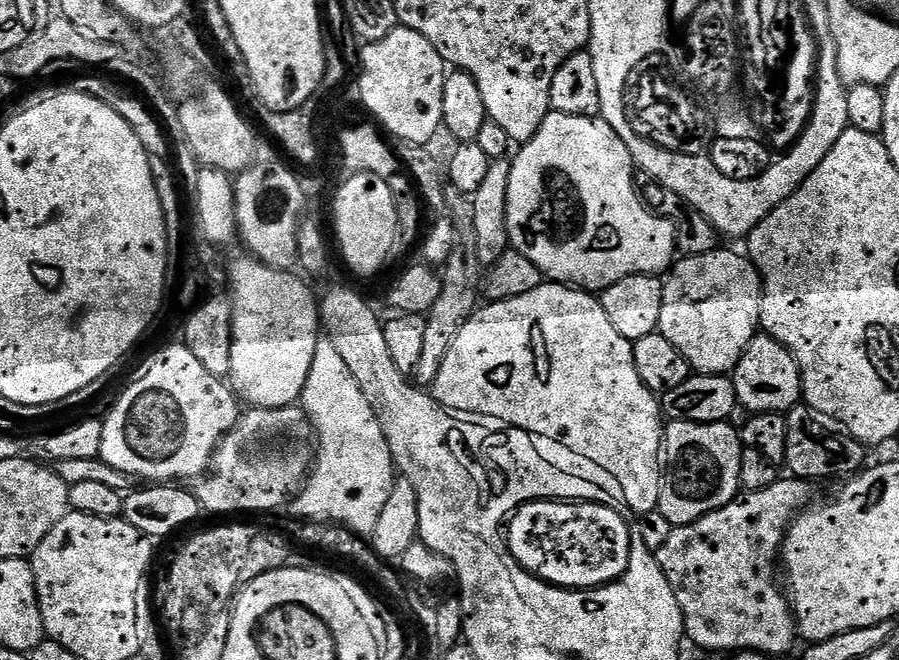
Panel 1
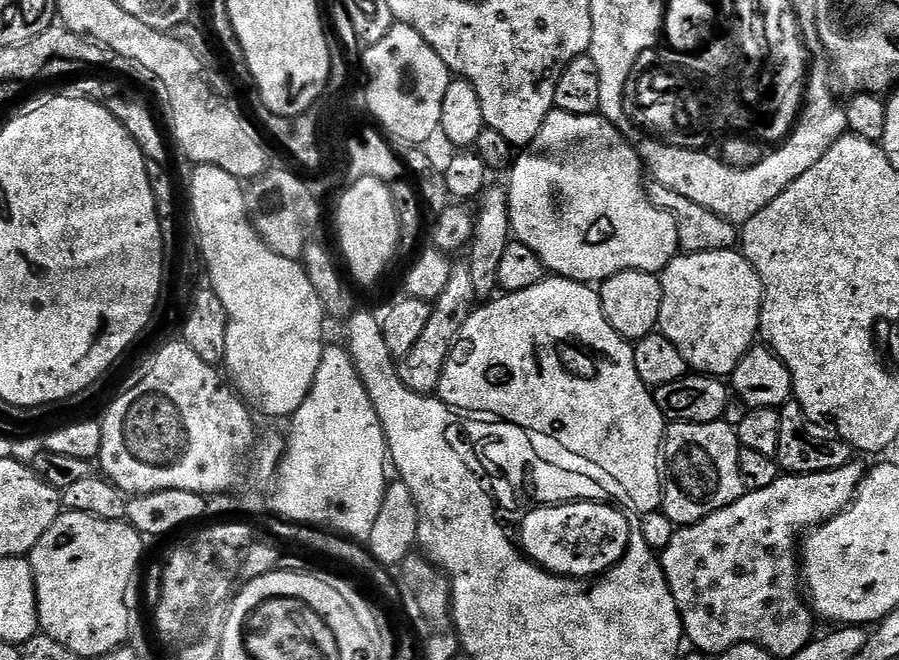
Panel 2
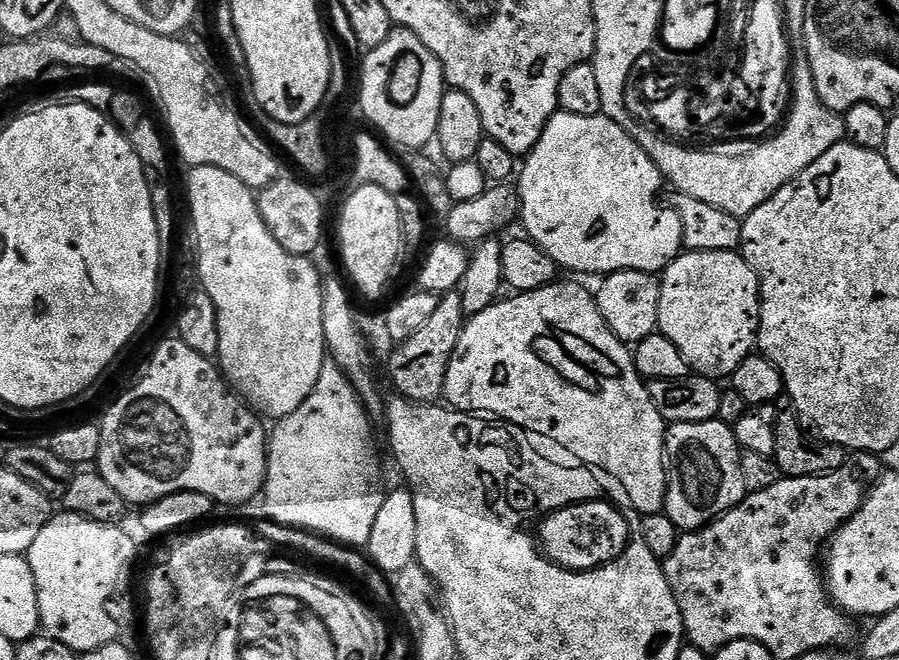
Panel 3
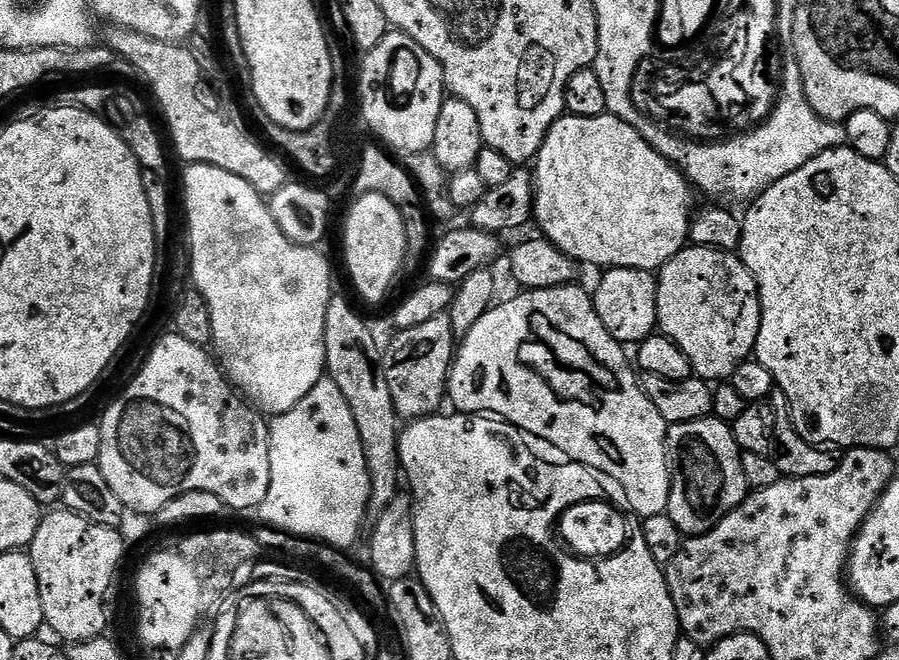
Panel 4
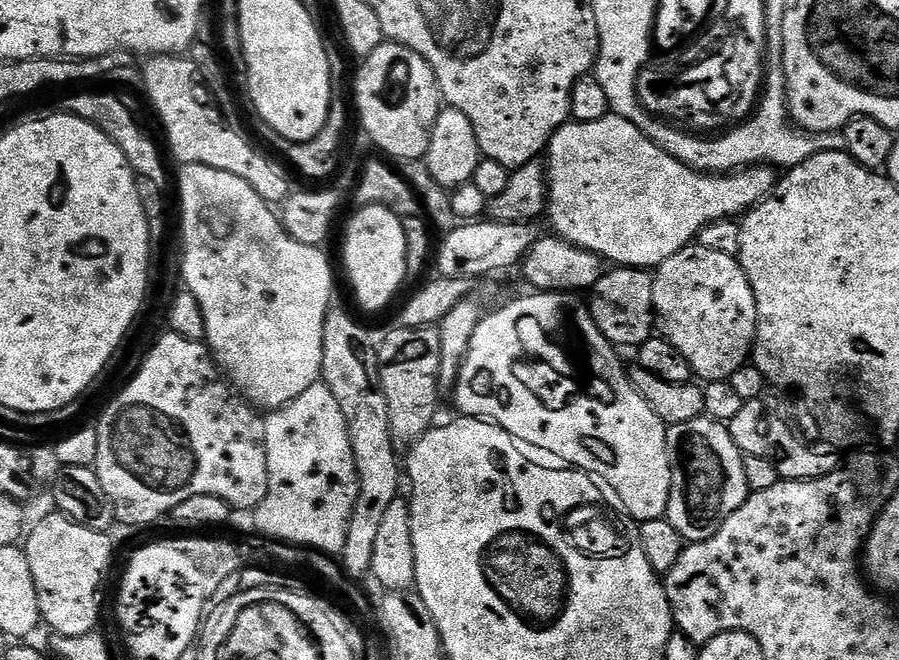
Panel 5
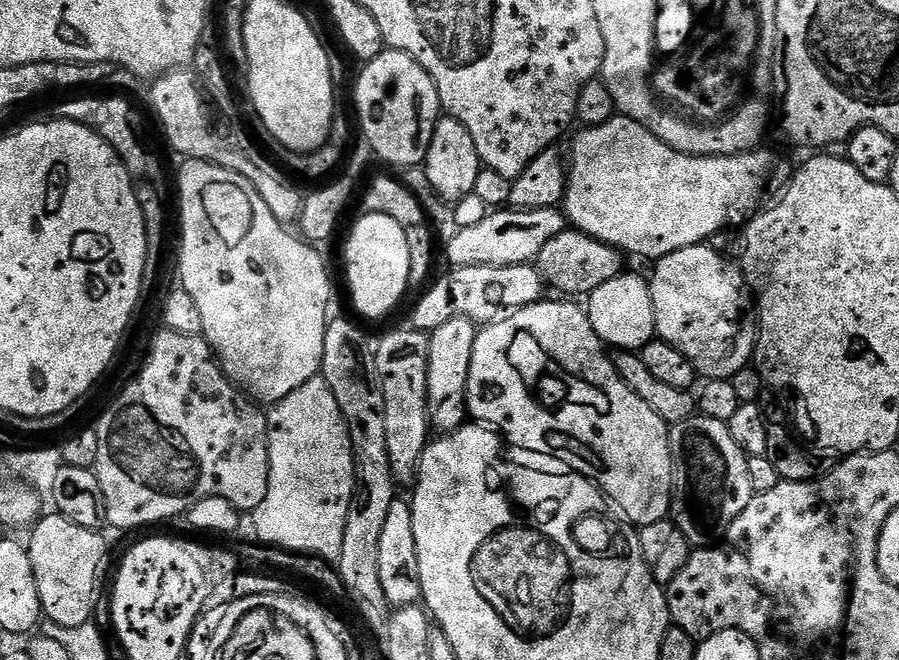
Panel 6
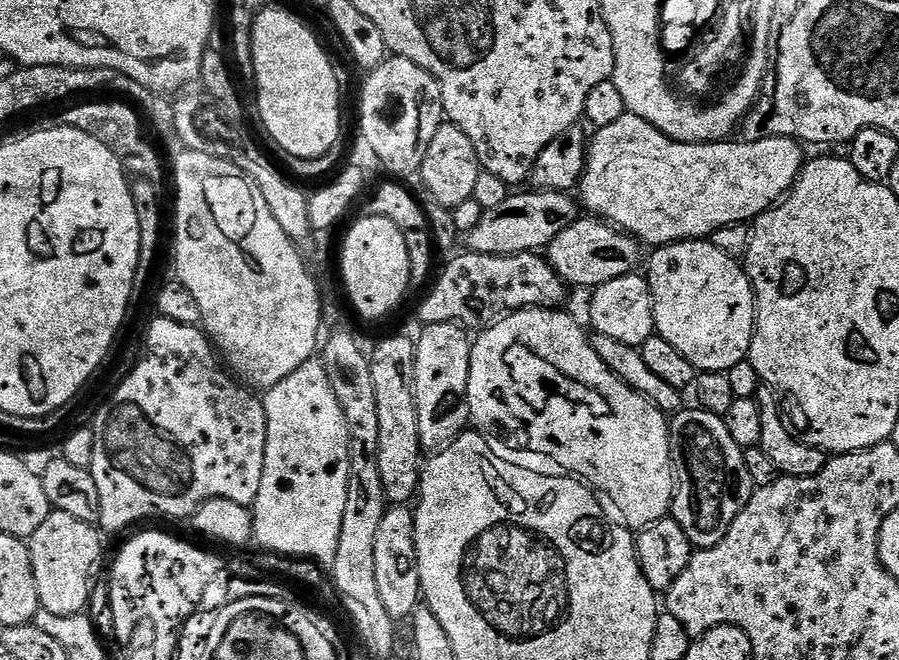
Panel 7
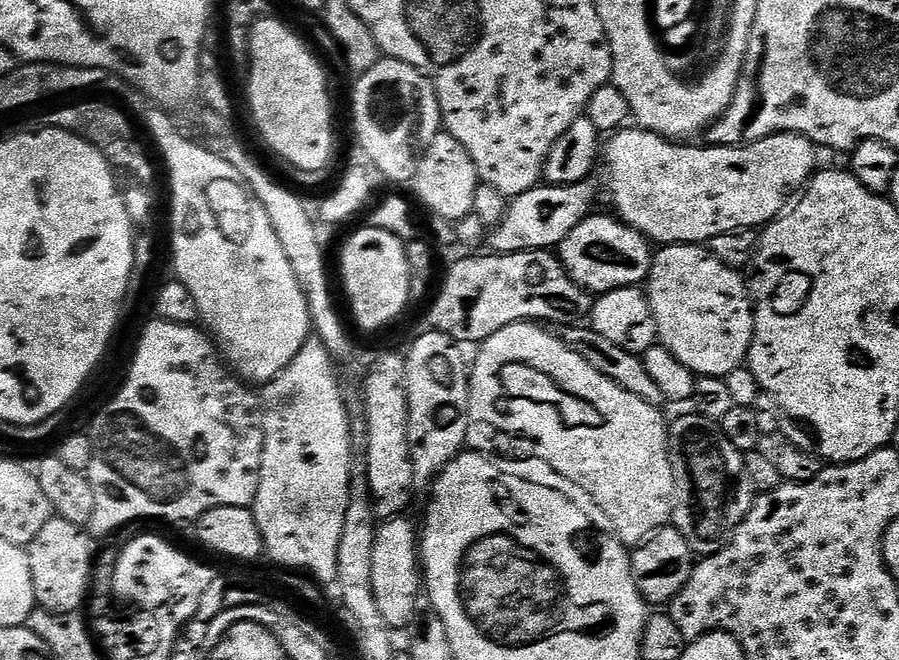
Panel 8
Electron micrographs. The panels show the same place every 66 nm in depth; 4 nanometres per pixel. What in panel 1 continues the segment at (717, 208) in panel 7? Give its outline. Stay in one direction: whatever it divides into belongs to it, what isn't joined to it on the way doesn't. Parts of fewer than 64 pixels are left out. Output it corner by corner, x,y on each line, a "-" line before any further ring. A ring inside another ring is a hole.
549,111
548,116
542,122
538,134
519,149
520,153
512,160
510,170
510,190
506,198
506,222
508,223
508,243
515,251
526,254
526,258
549,281
557,284
575,286
581,290
603,290
614,282
618,282
627,276
654,276
664,274
673,267
677,259
676,250
676,225
663,216
656,216
649,212
641,193
636,192
636,184
632,181
634,165
630,150
626,150
626,142
614,134
612,127
605,120
594,116
571,116
561,112

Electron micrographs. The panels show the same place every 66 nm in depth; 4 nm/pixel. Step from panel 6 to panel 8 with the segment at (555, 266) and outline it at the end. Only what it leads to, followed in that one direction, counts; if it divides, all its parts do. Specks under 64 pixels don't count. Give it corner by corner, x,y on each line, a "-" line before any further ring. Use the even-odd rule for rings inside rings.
599,214
587,216
563,240
558,249
564,268
593,294
643,285
652,269
654,248
648,237
632,227
631,223
615,215
612,216
599,216

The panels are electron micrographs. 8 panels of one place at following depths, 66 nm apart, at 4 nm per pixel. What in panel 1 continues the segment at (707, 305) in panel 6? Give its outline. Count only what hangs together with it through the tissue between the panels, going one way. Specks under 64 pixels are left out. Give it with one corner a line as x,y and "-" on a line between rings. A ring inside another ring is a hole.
717,250
715,252
707,252
701,256
685,256
675,261
674,267
667,273
664,280
664,293
662,294
662,314
660,315
660,326
658,331
670,341
682,354
682,358
686,358
689,369
693,373
702,376
728,376
736,371
738,362
742,358
742,354
746,350
746,346
750,346
750,342
758,335
760,328
760,297
762,295
762,281
760,273
756,270
756,265
752,263
747,255
739,256
736,252
723,252

